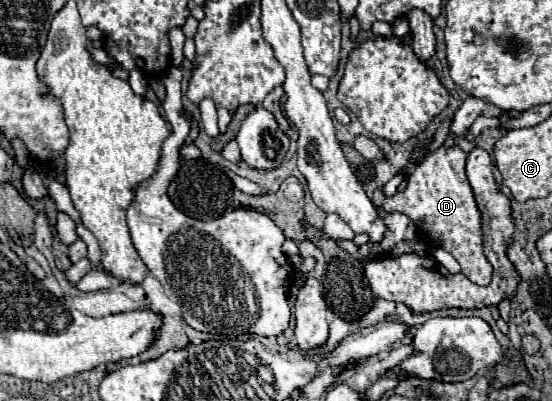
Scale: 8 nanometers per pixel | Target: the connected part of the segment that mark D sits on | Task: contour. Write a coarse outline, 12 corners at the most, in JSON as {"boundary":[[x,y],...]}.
{"boundary":[[442,145],[402,191],[372,201],[410,217],[472,283],[490,285],[466,153]]}

